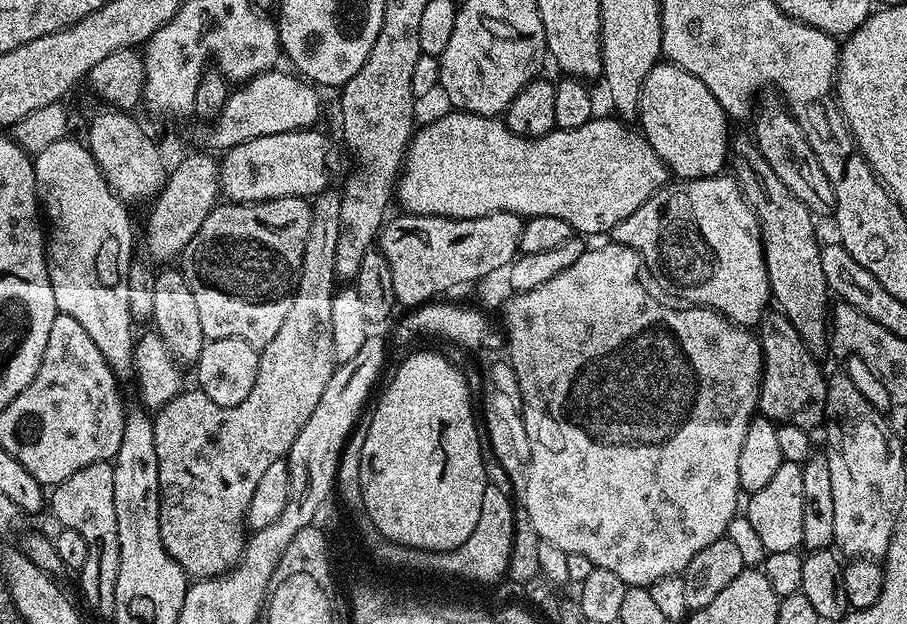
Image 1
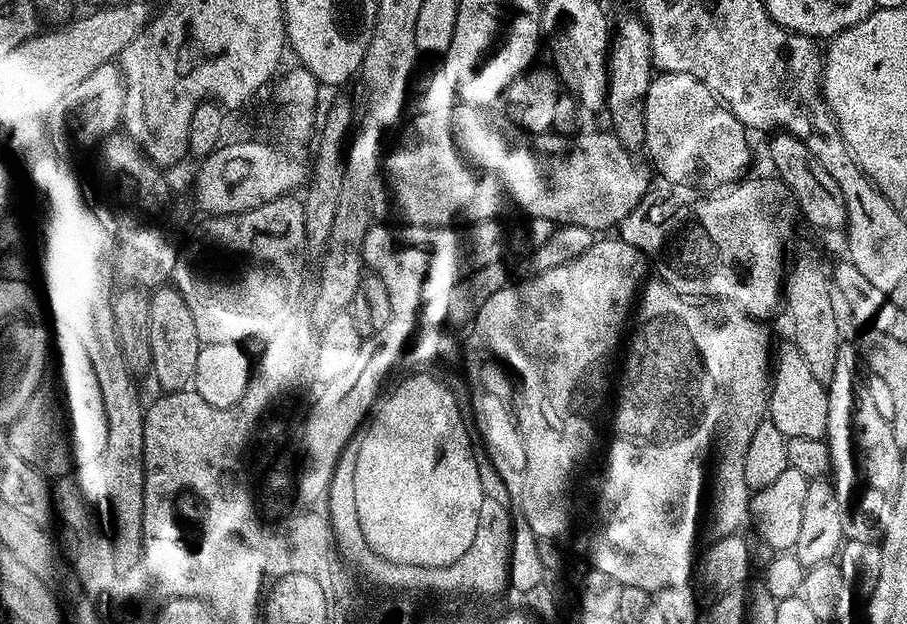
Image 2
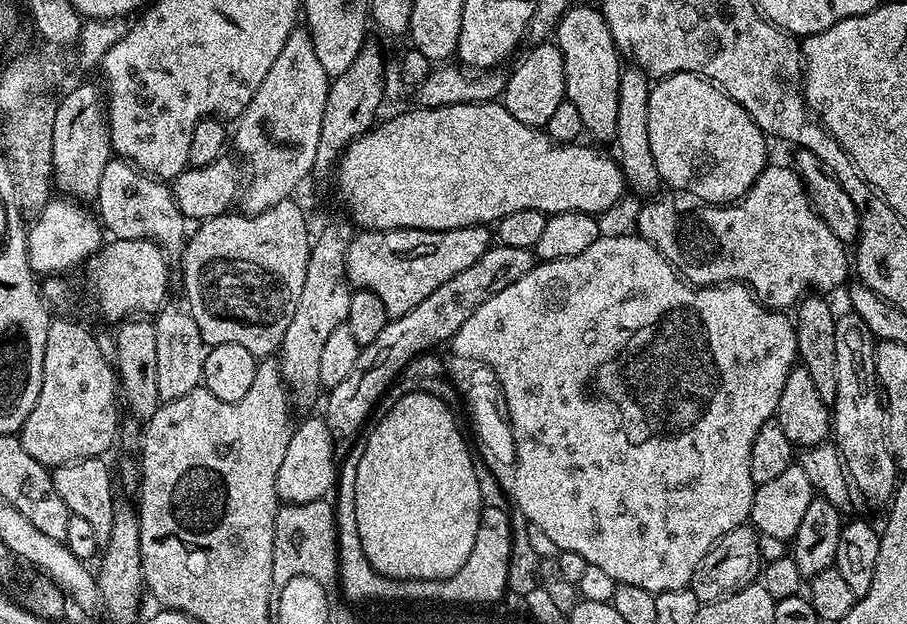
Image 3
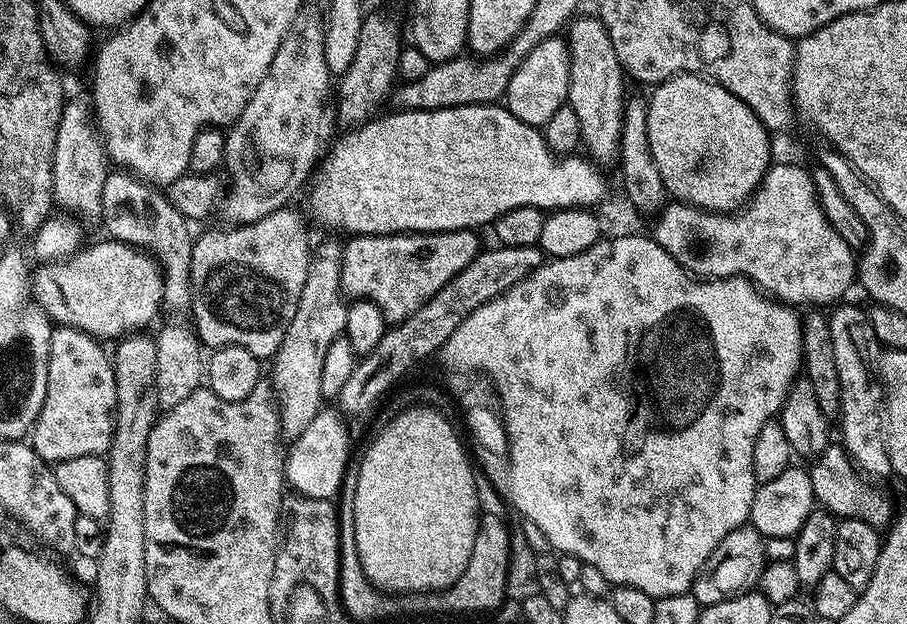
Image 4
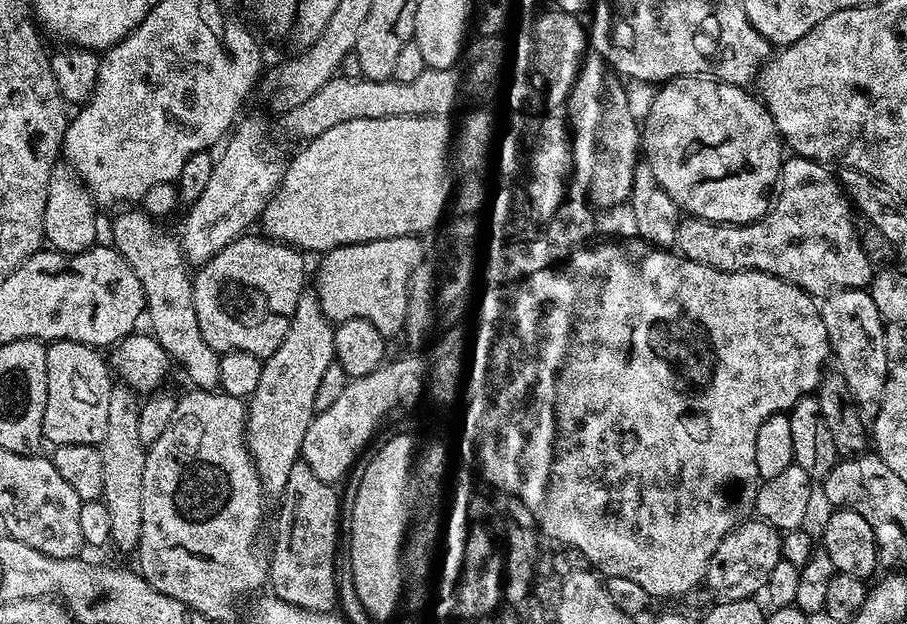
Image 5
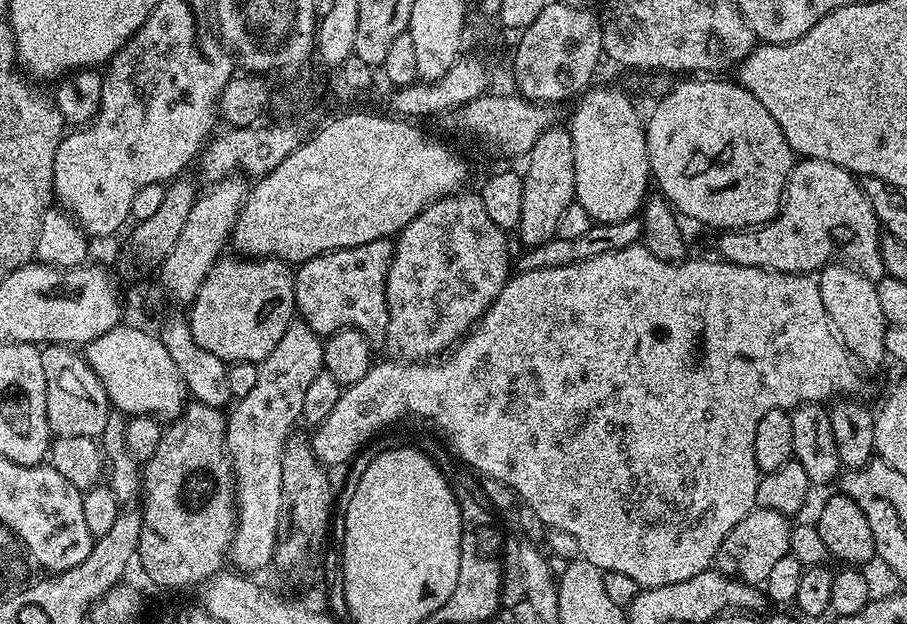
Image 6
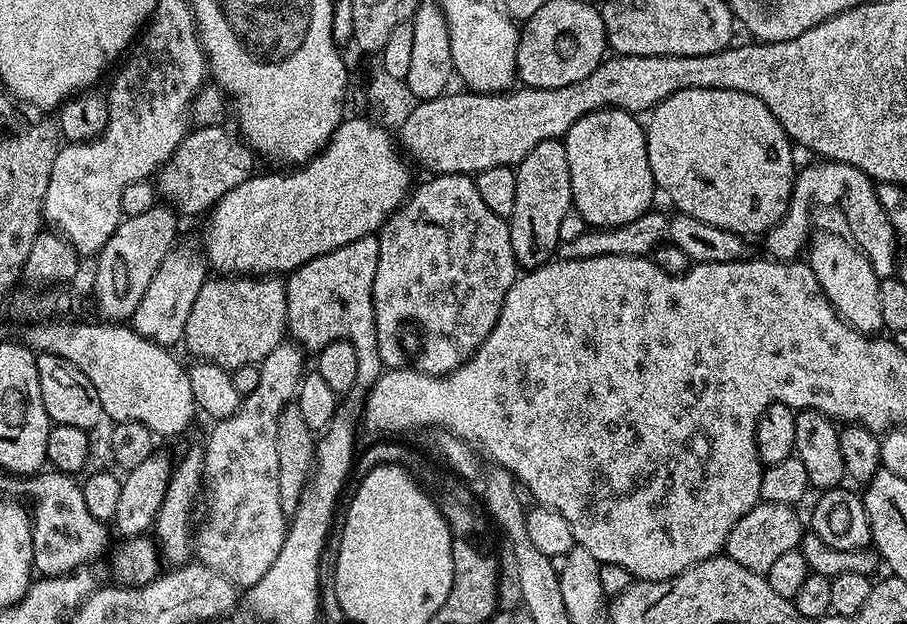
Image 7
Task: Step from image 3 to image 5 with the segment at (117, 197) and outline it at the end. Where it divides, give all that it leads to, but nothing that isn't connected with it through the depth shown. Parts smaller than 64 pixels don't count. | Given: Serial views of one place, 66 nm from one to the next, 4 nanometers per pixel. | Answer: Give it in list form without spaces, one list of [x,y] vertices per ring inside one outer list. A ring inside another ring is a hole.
[[[132,206],[116,214],[112,220],[111,243],[128,261],[144,288],[146,320],[152,323],[151,335],[168,352],[175,365],[184,371],[193,389],[219,389],[221,353],[212,349],[206,338],[202,338],[202,330],[198,330],[198,314],[192,301],[193,277],[190,272],[188,276],[190,265],[184,258],[179,239],[175,235],[171,236],[161,221],[155,220],[139,207]]]

